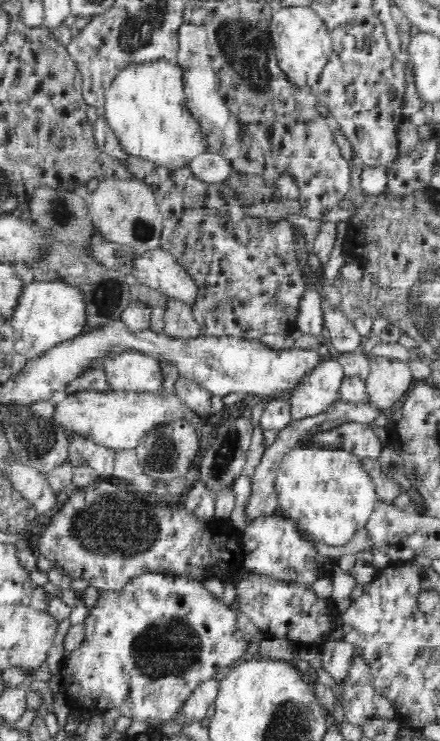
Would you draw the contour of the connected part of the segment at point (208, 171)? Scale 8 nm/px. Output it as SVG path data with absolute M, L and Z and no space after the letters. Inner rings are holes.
M208 150L194 157L188 167L194 173L194 178L208 184L222 184L232 174L230 162L218 154L210 154Z

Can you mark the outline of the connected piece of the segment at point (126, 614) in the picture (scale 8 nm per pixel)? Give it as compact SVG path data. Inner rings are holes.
M146 573L137 576L127 582L120 590L102 590L100 591L98 600L94 606L89 609L84 624L86 624L86 633L84 641L78 649L69 652L65 656L65 664L60 670L62 675L61 690L68 694L70 706L80 704L84 709L93 711L109 711L110 708L118 707L123 716L128 717L132 721L141 721L147 724L162 724L174 719L180 711L180 707L186 701L186 698L196 690L196 686L200 685L205 680L212 679L222 668L230 667L237 659L239 659L247 650L248 641L245 640L243 633L237 626L238 611L232 610L222 600L216 599L214 595L198 580L193 579L189 575L171 575L168 573Z

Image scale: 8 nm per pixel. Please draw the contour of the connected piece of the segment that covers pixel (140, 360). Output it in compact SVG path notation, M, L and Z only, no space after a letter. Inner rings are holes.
M135 348L128 350L108 350L98 356L93 363L100 370L104 370L108 388L112 391L158 392L162 386L162 372L159 360Z

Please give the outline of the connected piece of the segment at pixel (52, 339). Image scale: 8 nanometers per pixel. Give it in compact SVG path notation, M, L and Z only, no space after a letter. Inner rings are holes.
M62 280L24 283L17 306L9 315L8 322L14 329L15 352L30 362L57 344L82 333L86 325L86 304L82 292Z

